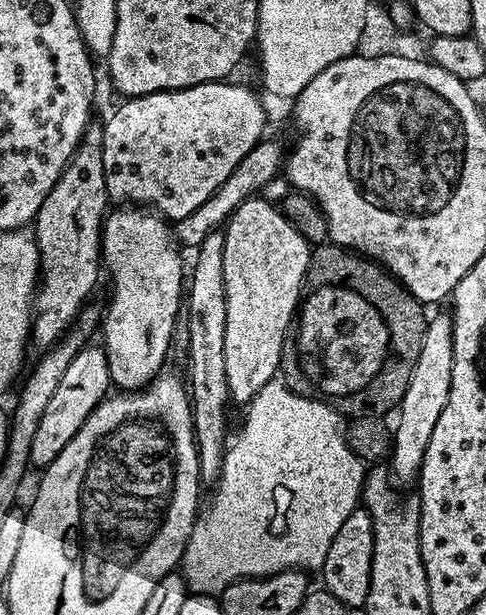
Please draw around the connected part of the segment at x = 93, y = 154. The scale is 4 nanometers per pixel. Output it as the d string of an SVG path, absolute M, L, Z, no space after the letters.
M88 125L62 176L58 176L58 184L50 188L50 196L42 200L42 208L36 213L34 237L40 253L40 276L34 295L30 338L41 348L56 345L71 330L72 323L91 299L88 297L100 274L102 278L102 231L110 206L106 168L102 164L103 147L103 125Z

